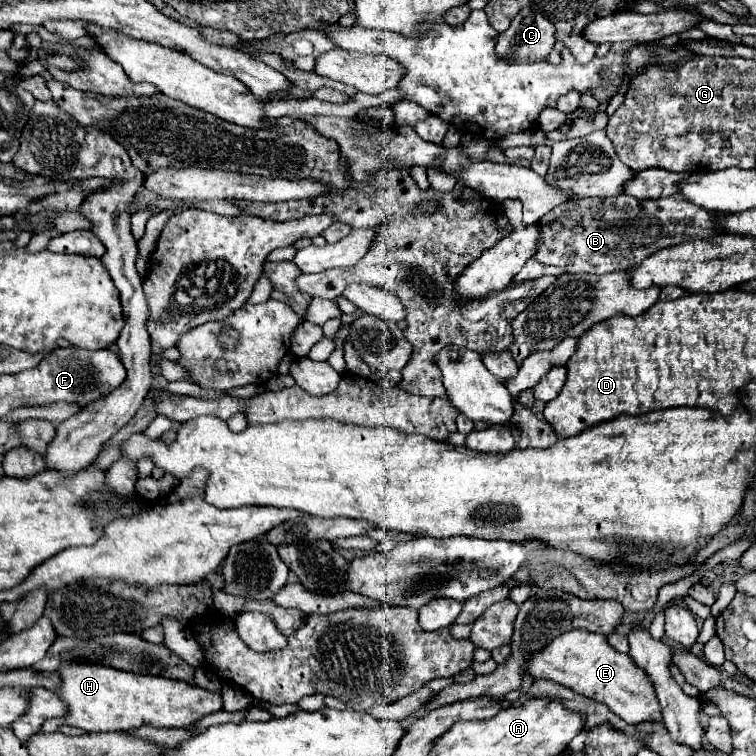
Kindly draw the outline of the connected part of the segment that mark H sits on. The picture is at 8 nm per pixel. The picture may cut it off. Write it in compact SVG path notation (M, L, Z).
M62 662L60 668L62 676L62 688L58 696L68 704L68 716L66 718L52 718L42 724L42 732L56 732L60 724L78 726L86 732L128 732L140 726L154 726L154 728L186 728L204 718L206 714L222 710L222 696L218 692L210 692L192 684L186 684L182 680L166 680L162 676L140 676L132 672L114 670L108 666L98 664L80 664L80 662Z

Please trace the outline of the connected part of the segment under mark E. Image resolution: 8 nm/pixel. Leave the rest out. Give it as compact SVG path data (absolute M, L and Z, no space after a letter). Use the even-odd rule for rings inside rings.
M588 630L566 632L552 640L544 650L536 652L526 668L534 678L554 680L556 684L562 684L586 698L606 704L626 724L656 722L664 726L654 682L650 682L648 674L638 668L634 660L628 658L628 654L616 652L602 634L594 634Z

